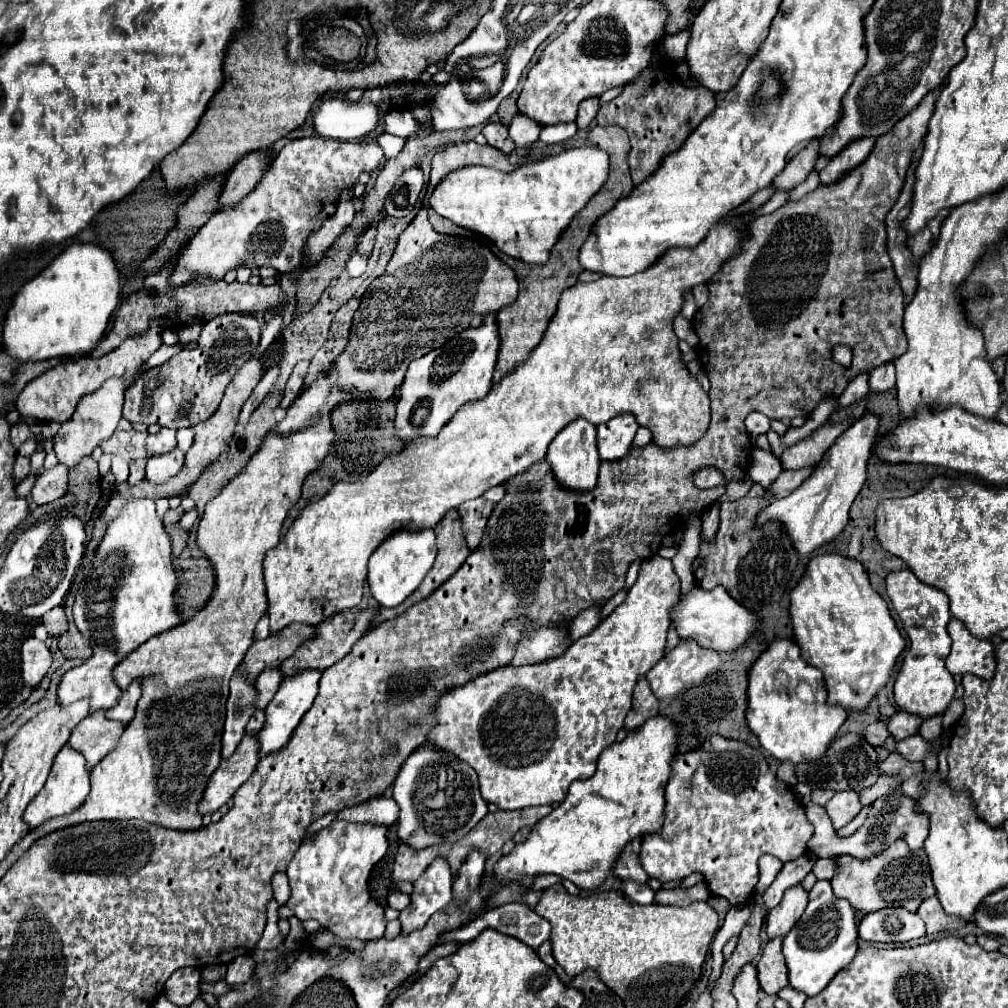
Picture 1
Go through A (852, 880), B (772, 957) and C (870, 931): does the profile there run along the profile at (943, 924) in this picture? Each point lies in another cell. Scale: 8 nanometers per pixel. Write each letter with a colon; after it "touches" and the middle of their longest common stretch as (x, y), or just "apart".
A: touches (922, 901)
B: apart
C: touches (922, 921)

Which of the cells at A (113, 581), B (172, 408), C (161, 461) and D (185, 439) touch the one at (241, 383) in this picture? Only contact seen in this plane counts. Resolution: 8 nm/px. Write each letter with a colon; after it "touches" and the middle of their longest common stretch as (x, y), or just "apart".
A: touches (118, 514)
B: touches (223, 393)
C: touches (171, 477)
D: touches (193, 439)

